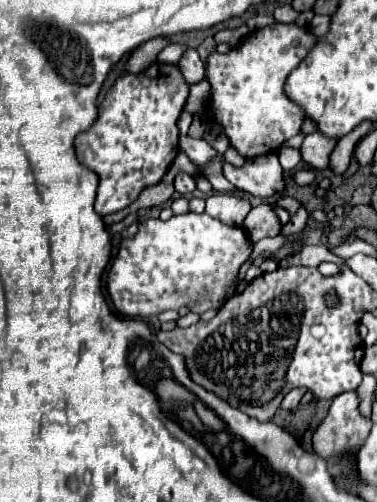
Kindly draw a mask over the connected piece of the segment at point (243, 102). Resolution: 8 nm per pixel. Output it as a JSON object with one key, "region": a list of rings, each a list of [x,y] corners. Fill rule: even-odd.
{"region":[[[276,23],[252,31],[240,47],[234,47],[224,55],[218,51],[208,55],[204,63],[206,79],[210,83],[208,119],[224,131],[230,145],[244,159],[276,151],[286,139],[300,133],[304,111],[286,97],[284,81],[308,55],[314,43],[316,37],[308,29],[294,23]]]}

